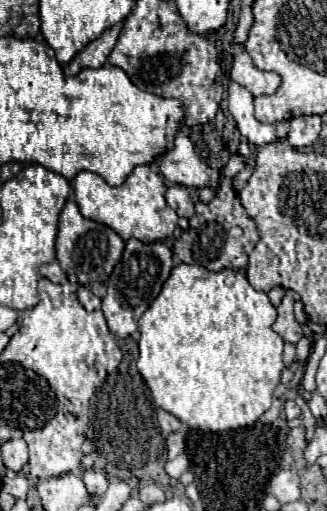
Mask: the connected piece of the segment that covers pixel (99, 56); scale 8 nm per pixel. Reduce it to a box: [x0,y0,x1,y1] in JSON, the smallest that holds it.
[63,24,121,76]

